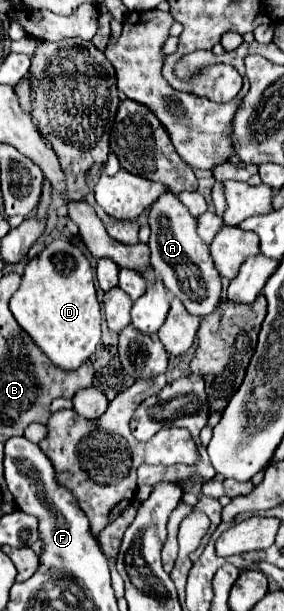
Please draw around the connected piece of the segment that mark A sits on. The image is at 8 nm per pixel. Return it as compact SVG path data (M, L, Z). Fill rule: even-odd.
M166 193L150 207L148 223L152 227L148 247L152 251L152 267L156 275L184 303L188 313L198 317L210 315L220 303L222 287L210 249L196 233L196 219L172 193Z

